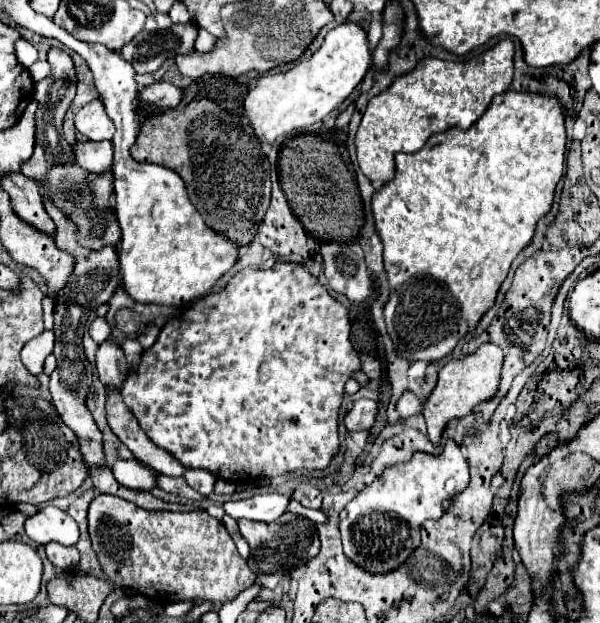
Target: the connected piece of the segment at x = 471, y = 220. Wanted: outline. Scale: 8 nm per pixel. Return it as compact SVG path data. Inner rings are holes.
M507 90L507 92L497 94L493 98L487 112L469 130L451 128L447 132L433 134L419 152L395 156L397 174L379 192L375 192L371 206L373 206L373 216L375 216L375 228L383 240L383 262L385 262L385 272L387 272L389 286L391 286L391 296L389 296L389 302L385 306L385 322L387 322L387 330L389 330L399 354L405 354L405 358L409 358L413 362L417 362L417 360L437 362L437 360L449 356L455 350L457 342L477 328L483 314L495 304L497 292L499 292L503 280L507 278L511 262L517 258L517 254L525 246L529 246L529 242L535 234L537 222L551 210L555 186L557 186L559 178L563 176L565 142L567 142L565 106L561 104L561 100L557 100L557 96L539 94L539 92Z

